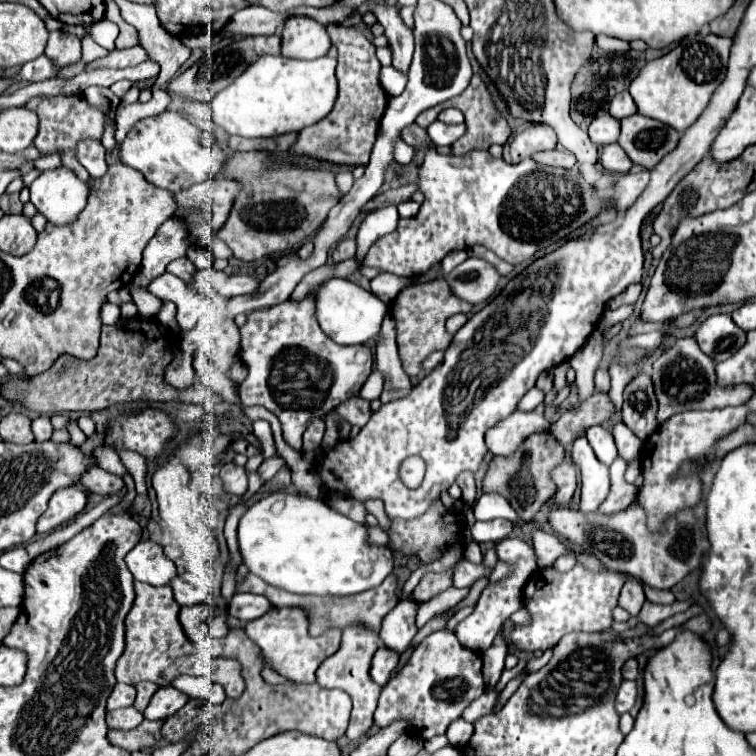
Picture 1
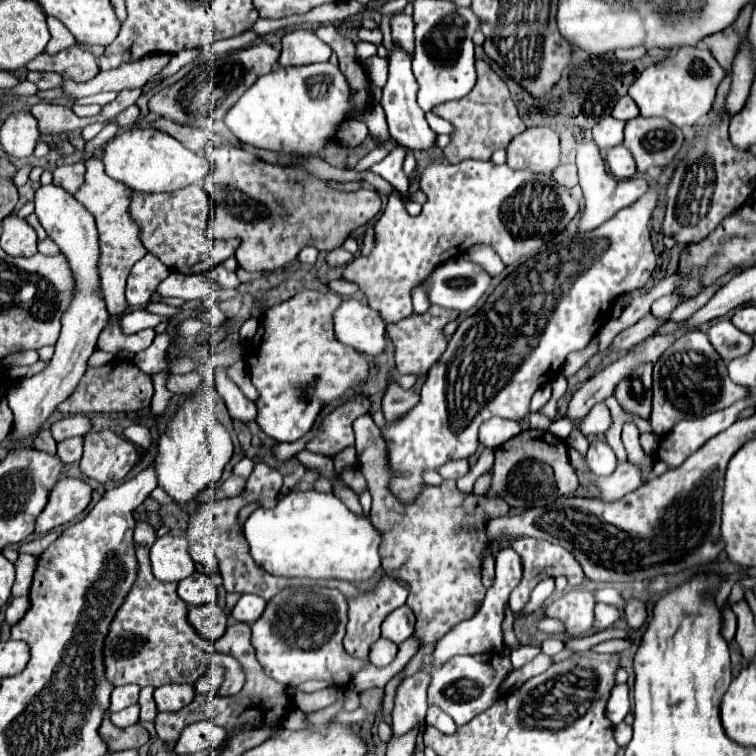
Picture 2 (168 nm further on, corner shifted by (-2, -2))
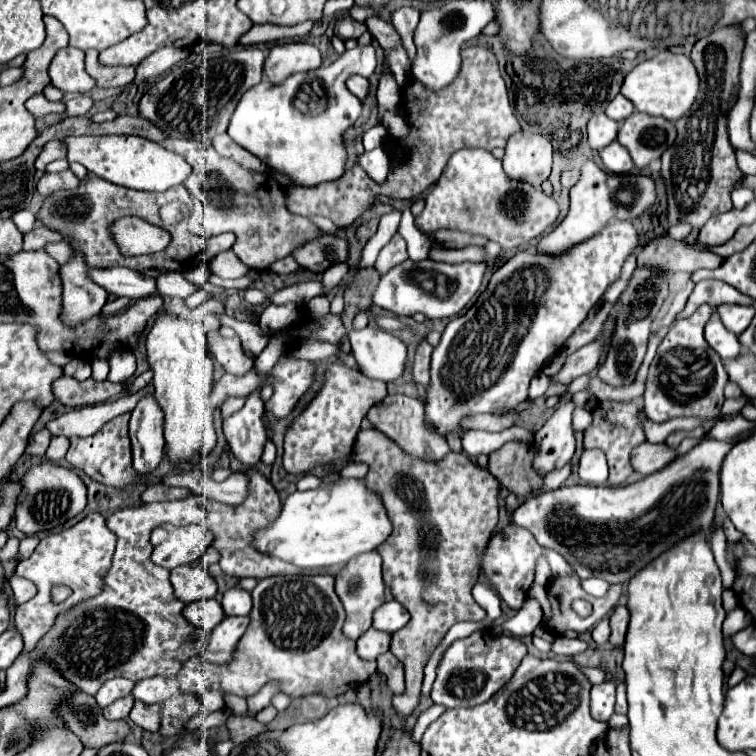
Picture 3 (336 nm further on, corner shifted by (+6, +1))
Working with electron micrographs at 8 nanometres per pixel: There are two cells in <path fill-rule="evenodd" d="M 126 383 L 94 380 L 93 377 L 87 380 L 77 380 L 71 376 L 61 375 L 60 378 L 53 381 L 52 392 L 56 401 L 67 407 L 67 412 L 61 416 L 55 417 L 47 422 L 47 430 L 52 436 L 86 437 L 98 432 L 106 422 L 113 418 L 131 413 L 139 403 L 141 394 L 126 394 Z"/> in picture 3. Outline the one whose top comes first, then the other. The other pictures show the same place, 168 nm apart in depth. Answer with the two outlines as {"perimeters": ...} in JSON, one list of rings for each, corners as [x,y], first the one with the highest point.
{"perimeters":[[[[61,375],[53,381],[52,392],[56,401],[70,409],[79,409],[83,406],[94,406],[120,397],[126,391],[127,384],[94,380],[77,380],[71,376]]],[[[122,393],[120,397],[94,406],[83,406],[70,409],[61,416],[47,422],[47,430],[52,436],[86,437],[98,432],[106,422],[113,418],[131,413],[139,403],[141,394]]]]}

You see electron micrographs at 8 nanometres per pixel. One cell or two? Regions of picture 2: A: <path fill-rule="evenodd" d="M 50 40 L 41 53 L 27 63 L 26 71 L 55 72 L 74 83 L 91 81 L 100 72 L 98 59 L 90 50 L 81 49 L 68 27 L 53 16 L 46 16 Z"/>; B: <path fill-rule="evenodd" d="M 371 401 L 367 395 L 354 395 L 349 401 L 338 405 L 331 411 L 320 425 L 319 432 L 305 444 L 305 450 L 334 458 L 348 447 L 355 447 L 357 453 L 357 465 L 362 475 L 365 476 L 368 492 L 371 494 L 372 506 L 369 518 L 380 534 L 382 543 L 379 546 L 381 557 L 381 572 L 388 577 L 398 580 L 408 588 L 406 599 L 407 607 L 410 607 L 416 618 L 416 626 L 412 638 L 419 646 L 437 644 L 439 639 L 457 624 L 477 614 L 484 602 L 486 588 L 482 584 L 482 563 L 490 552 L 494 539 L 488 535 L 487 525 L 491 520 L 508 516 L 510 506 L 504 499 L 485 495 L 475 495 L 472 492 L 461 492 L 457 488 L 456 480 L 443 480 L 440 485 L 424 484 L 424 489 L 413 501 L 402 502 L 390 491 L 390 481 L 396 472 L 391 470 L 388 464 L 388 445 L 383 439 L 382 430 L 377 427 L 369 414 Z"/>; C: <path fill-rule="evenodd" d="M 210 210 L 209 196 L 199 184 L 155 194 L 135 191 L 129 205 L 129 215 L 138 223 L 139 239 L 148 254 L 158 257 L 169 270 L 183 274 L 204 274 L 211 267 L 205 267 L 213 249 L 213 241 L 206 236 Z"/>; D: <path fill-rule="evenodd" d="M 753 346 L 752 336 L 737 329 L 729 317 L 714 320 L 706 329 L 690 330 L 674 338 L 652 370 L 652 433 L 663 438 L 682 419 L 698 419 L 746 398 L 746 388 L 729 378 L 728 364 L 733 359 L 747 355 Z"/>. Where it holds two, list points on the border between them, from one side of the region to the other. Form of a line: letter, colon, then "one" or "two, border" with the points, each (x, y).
A: two, border (76, 45), (69, 46), (56, 53), (44, 52)
B: two, border (368, 414), (361, 414), (352, 423), (354, 445)
C: one
D: two, border (706, 329), (705, 332), (710, 345), (727, 364)

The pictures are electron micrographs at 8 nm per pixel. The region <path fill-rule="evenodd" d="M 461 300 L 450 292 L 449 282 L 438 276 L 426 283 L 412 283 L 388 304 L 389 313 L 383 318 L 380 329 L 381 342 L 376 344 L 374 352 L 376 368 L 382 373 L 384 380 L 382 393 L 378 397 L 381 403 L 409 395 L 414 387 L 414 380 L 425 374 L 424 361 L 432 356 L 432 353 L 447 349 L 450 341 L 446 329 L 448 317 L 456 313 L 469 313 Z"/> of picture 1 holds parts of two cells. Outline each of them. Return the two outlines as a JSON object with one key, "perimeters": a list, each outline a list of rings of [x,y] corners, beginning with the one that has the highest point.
{"perimeters":[[[[438,276],[426,283],[412,283],[388,304],[388,312],[396,324],[398,355],[409,378],[419,379],[425,374],[424,361],[432,356],[432,353],[447,349],[450,341],[446,329],[448,317],[452,317],[456,313],[469,313],[469,309],[465,309],[461,300],[450,292],[449,282],[444,277]]],[[[388,313],[383,318],[380,332],[382,338],[381,342],[376,344],[374,362],[378,371],[382,373],[384,380],[382,393],[378,398],[381,403],[387,403],[409,395],[415,381],[407,376],[401,358],[399,358],[396,343],[396,324],[391,314]]]]}

